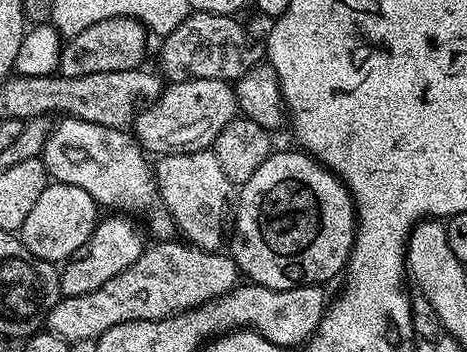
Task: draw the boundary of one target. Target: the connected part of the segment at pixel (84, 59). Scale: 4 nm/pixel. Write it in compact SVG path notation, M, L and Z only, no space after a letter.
M111 17L95 25L87 25L83 33L68 36L58 57L57 71L63 77L87 77L87 73L111 73L141 67L145 55L145 28L137 19Z

